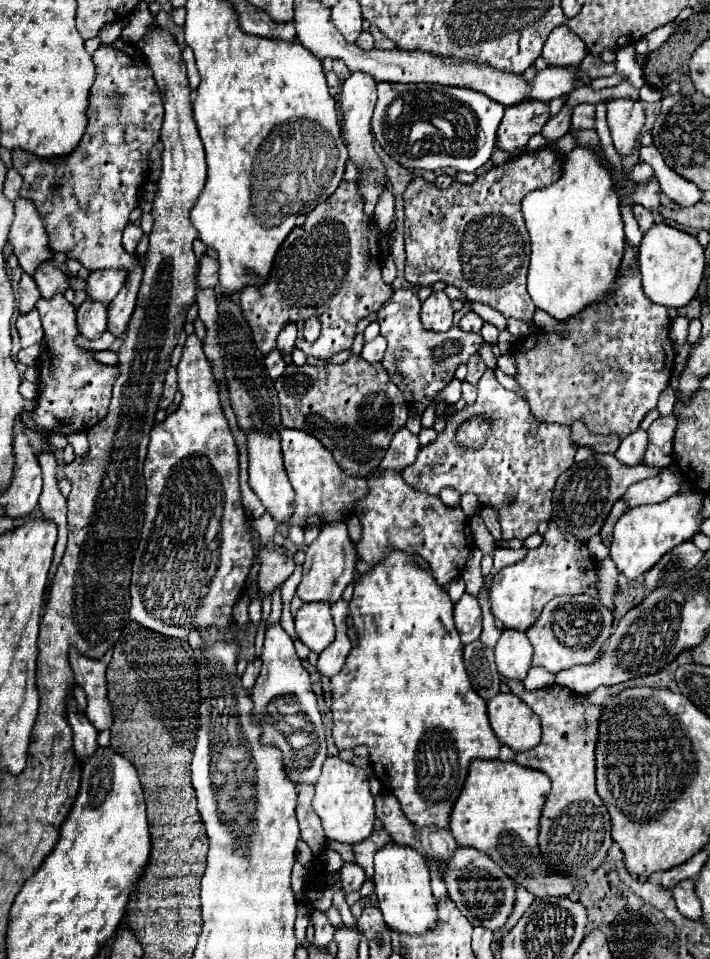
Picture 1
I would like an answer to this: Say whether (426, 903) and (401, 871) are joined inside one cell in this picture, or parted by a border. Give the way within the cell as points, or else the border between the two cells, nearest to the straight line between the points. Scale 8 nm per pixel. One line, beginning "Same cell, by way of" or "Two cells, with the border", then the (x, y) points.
Same cell, by way of (400, 883)

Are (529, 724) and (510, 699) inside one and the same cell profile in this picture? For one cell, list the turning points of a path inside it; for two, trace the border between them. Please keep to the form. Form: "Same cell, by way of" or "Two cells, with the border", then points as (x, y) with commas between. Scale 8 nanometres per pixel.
Same cell, by way of (517, 713)

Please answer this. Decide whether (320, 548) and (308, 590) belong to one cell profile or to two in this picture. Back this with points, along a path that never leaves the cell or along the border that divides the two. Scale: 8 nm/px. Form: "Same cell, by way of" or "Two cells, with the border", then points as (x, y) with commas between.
Same cell, by way of (321, 569)

